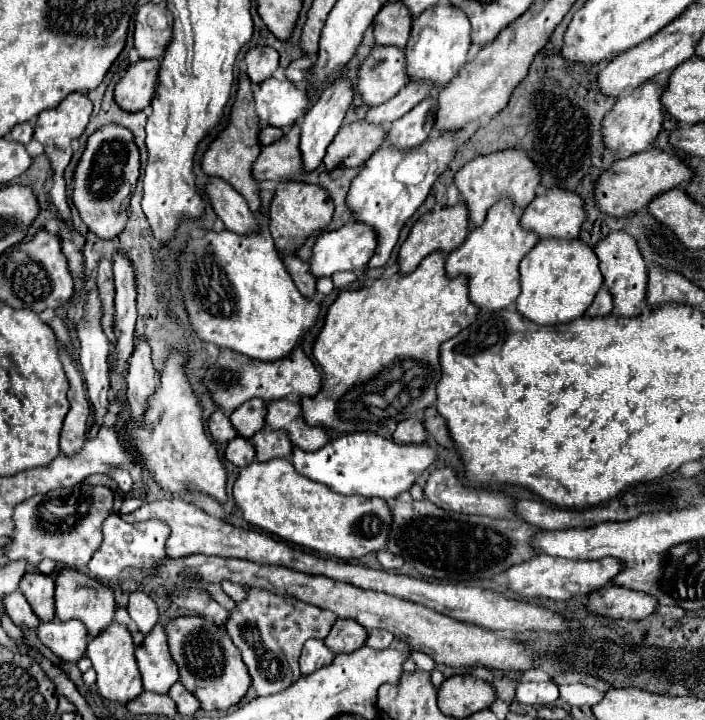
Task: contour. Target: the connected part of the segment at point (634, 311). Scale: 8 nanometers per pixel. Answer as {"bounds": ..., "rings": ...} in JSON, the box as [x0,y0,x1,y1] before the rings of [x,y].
{"bounds":[594,232,646,318],"rings":[[[612,232],[608,238],[596,244],[594,248],[598,260],[600,260],[600,272],[604,276],[604,288],[612,294],[614,298],[614,310],[612,316],[618,318],[634,318],[640,316],[646,308],[644,298],[646,298],[646,264],[638,252],[636,240],[626,234],[626,232]]]}

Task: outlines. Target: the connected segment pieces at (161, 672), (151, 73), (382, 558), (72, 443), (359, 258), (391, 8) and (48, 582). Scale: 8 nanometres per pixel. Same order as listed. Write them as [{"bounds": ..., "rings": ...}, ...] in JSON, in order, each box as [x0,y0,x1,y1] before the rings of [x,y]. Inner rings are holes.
[{"bounds":[136,618,178,694],"rings":[[[160,618],[150,636],[146,636],[144,642],[136,648],[136,660],[142,674],[144,690],[156,694],[168,694],[170,684],[178,682],[178,666],[174,664],[166,644],[166,624],[168,620]]]},{"bounds":[114,58,158,110],"rings":[[[158,58],[138,60],[126,68],[126,74],[120,78],[120,82],[114,88],[114,100],[118,104],[124,104],[126,110],[136,110],[134,104],[150,104],[156,84],[156,72],[158,72]]]},{"bounds":[378,552,404,570],"rings":[[[378,552],[378,562],[386,568],[386,570],[400,570],[400,566],[404,564],[404,560],[400,556],[394,556],[390,552]]]},{"bounds":[58,342,90,454],"rings":[[[58,342],[58,354],[64,366],[66,378],[70,382],[70,390],[68,390],[70,410],[64,418],[64,426],[60,432],[60,448],[62,452],[72,454],[84,444],[84,430],[86,430],[86,420],[90,414],[90,404],[86,400],[86,388],[82,384],[82,374],[78,366],[72,362],[72,356],[62,342]]]},{"bounds":[310,224,374,278],"rings":[[[344,224],[338,230],[324,232],[316,238],[310,258],[310,274],[314,278],[332,276],[338,270],[366,268],[374,254],[374,232],[366,224]]]},{"bounds":[374,2,412,48],"rings":[[[402,2],[386,4],[374,18],[374,40],[376,44],[394,44],[398,48],[406,46],[410,36],[412,16],[406,12]]]},{"bounds":[18,568,54,622],"rings":[[[28,568],[20,580],[18,590],[26,596],[34,614],[42,622],[54,620],[54,580],[34,568]]]}]

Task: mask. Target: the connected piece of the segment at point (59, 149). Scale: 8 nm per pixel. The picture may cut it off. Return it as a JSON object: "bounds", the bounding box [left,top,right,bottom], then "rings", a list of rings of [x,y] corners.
{"bounds":[34,92,92,220],"rings":[[[74,92],[70,96],[66,96],[54,110],[46,110],[42,114],[38,114],[36,118],[36,126],[34,126],[34,138],[38,142],[42,142],[44,146],[44,152],[46,156],[50,158],[50,164],[52,164],[52,172],[54,172],[54,186],[50,190],[50,200],[54,204],[54,208],[58,210],[58,216],[62,220],[68,220],[70,218],[70,208],[66,204],[66,182],[62,178],[64,174],[64,168],[68,166],[70,158],[72,158],[72,148],[70,148],[70,142],[74,138],[78,138],[86,124],[88,124],[88,118],[92,114],[92,102],[88,100],[88,96],[84,96],[82,92]]]}

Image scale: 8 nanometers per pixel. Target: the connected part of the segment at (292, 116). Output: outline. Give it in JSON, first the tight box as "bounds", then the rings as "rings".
{"bounds":[254,78,308,128],"rings":[[[268,78],[254,86],[256,116],[262,124],[288,128],[292,126],[308,106],[308,94],[288,80]]]}

